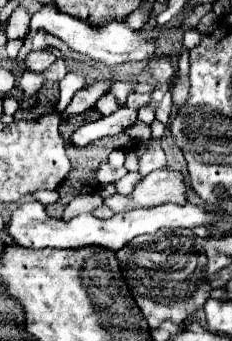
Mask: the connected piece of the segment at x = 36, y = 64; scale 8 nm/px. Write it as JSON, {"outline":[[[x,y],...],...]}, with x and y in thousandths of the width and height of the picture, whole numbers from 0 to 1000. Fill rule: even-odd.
{"outline":[[[129,152],[112,170],[112,199],[121,205],[155,205],[181,211],[190,199],[207,199],[233,182],[233,164],[207,152]]]}

